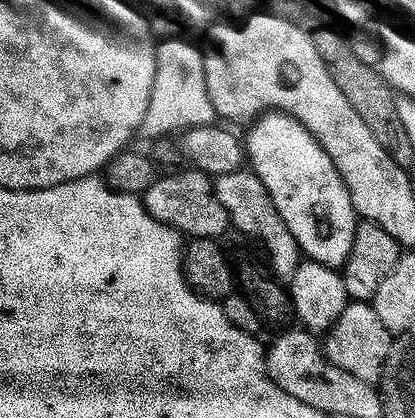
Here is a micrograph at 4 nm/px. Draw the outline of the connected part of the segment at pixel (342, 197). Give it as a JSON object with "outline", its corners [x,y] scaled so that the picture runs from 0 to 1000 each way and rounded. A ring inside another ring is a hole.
{"outline":[[[641,266],[598,297],[600,316],[586,323],[586,349],[598,397],[634,433],[634,452],[653,471],[663,500],[672,500],[672,519],[692,538],[701,567],[711,567],[728,612],[737,622],[776,629],[781,639],[829,641],[848,596],[848,572],[865,531],[865,517],[851,502],[846,471],[788,366],[759,337],[759,328],[728,294],[711,289],[677,266]]]}

